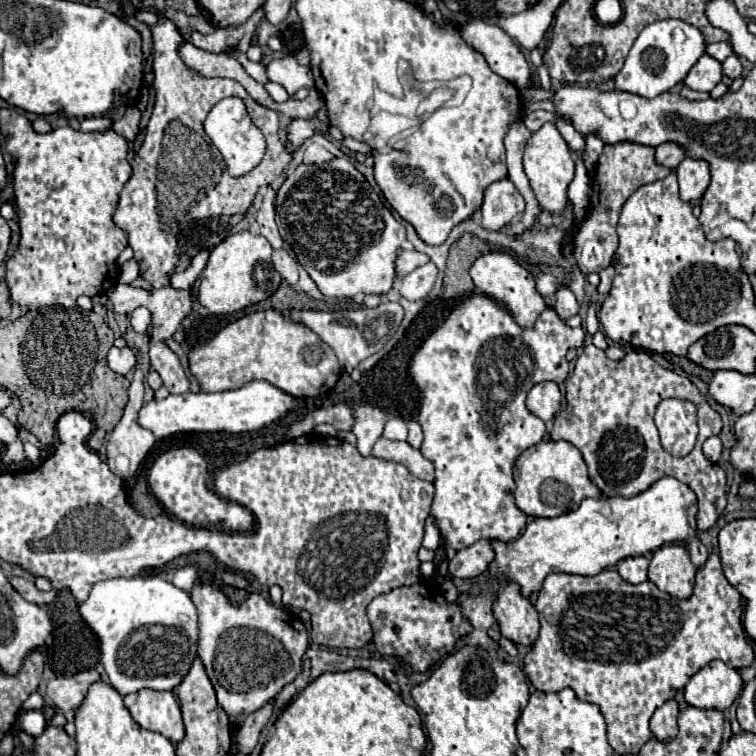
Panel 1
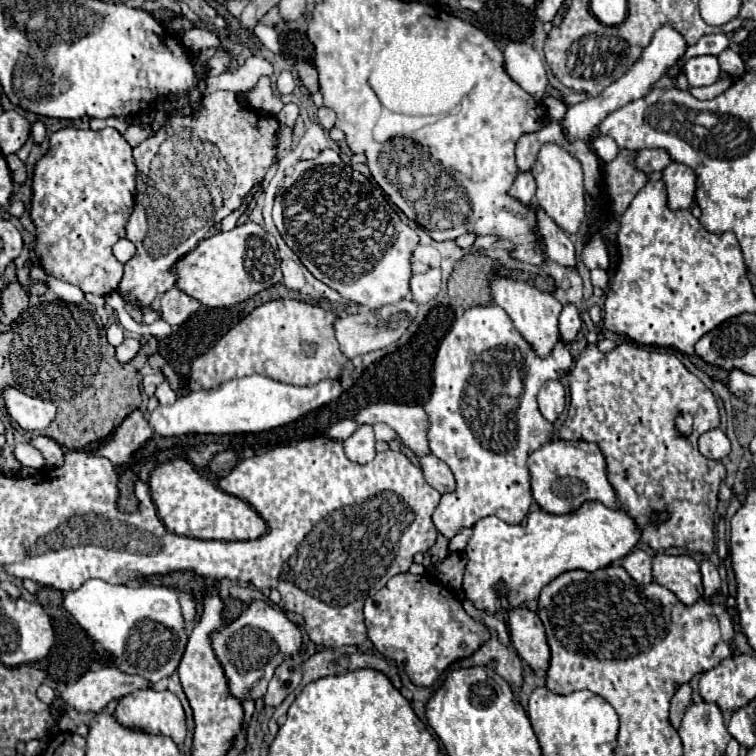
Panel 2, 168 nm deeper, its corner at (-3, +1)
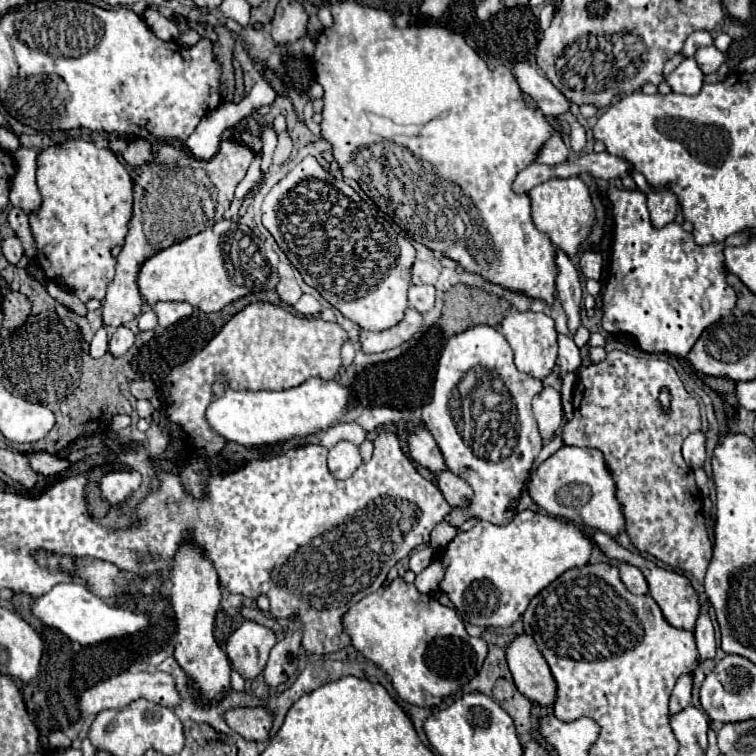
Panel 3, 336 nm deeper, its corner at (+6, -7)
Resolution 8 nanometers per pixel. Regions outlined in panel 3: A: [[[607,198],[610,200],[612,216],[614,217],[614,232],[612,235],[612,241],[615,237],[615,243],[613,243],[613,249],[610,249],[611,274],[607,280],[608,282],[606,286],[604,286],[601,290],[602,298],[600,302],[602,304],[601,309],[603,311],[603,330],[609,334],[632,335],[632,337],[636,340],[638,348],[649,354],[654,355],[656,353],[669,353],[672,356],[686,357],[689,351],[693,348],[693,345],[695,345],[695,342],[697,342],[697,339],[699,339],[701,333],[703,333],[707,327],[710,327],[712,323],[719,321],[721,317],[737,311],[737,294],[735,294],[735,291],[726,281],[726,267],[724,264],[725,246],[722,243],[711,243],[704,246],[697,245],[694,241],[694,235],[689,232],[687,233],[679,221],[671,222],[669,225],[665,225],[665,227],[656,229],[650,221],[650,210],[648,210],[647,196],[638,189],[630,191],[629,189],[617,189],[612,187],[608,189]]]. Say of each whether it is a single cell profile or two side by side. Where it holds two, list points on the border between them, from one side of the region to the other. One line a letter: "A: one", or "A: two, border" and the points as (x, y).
A: one

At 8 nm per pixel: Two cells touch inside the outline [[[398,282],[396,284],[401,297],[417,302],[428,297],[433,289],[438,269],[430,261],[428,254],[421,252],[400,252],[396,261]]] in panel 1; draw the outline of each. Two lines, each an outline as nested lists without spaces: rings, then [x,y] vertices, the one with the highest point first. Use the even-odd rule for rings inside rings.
[[[400,252],[396,261],[396,271],[398,280],[403,276],[413,272],[415,268],[428,264],[430,256],[421,252]]]
[[[432,261],[415,268],[413,272],[400,278],[396,284],[401,297],[411,302],[417,302],[428,297],[433,289],[435,278],[438,278],[437,266]]]

